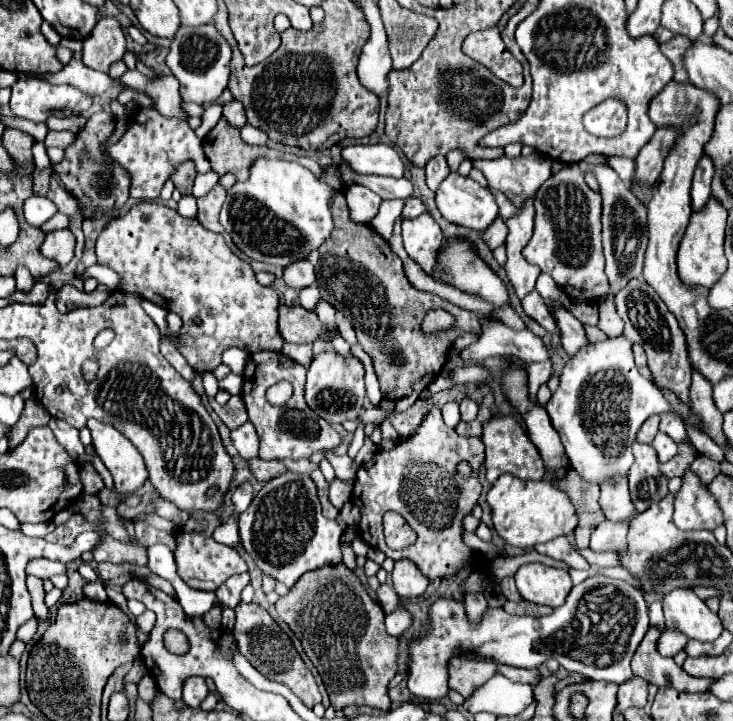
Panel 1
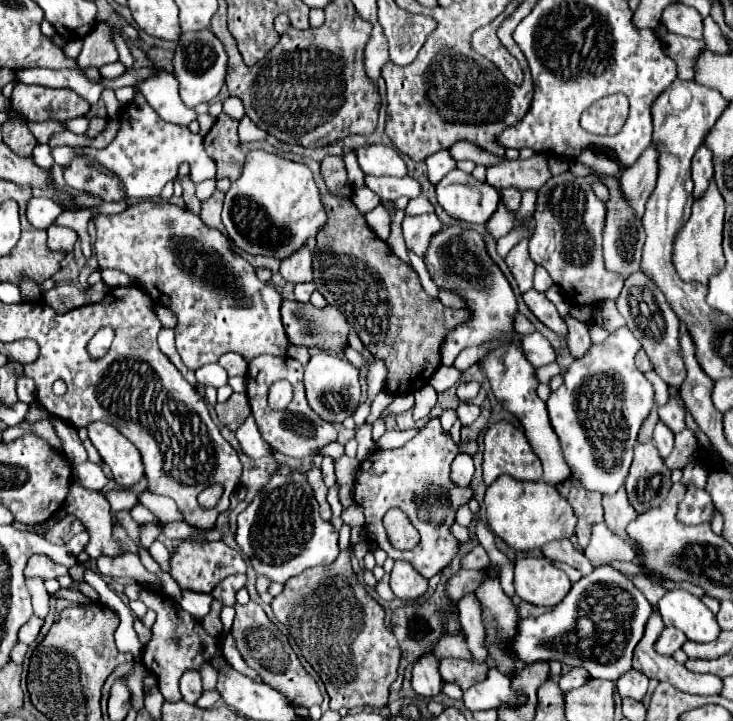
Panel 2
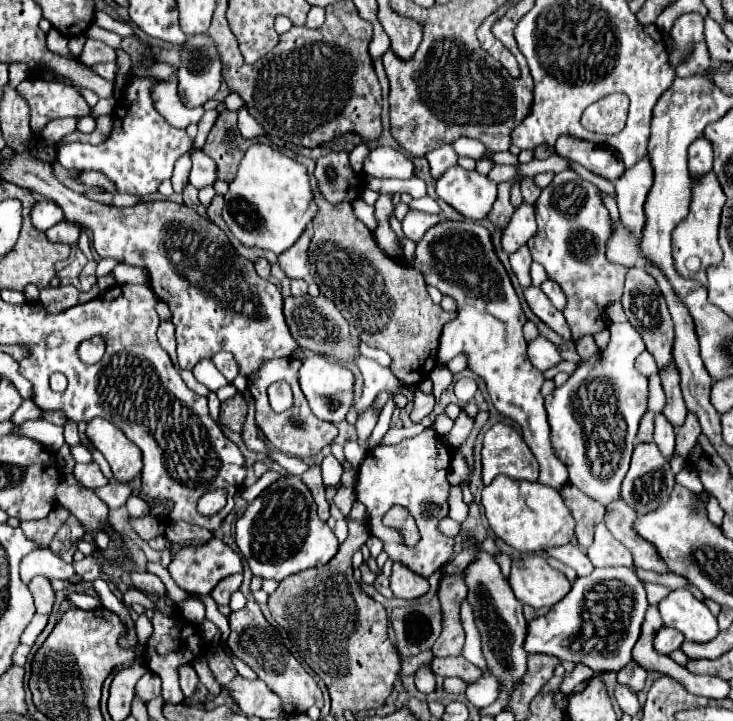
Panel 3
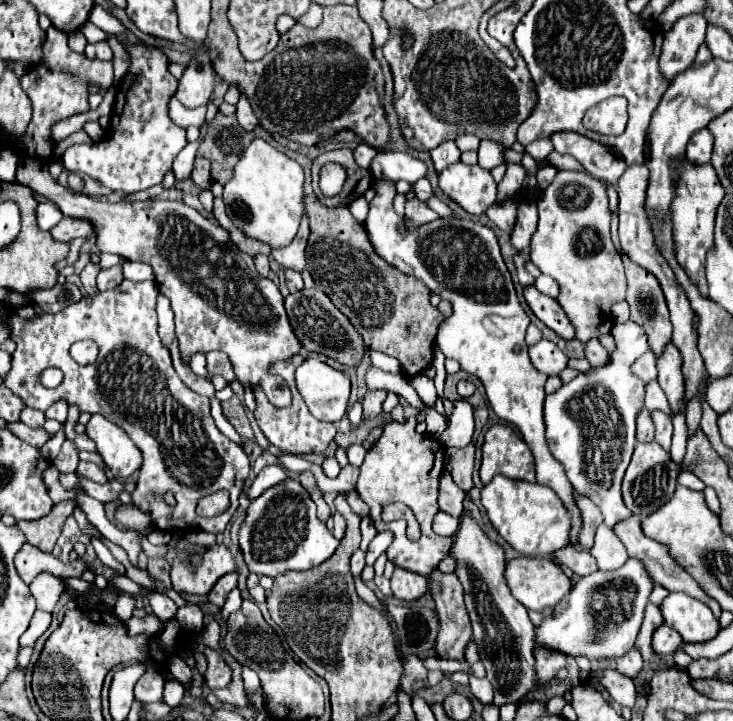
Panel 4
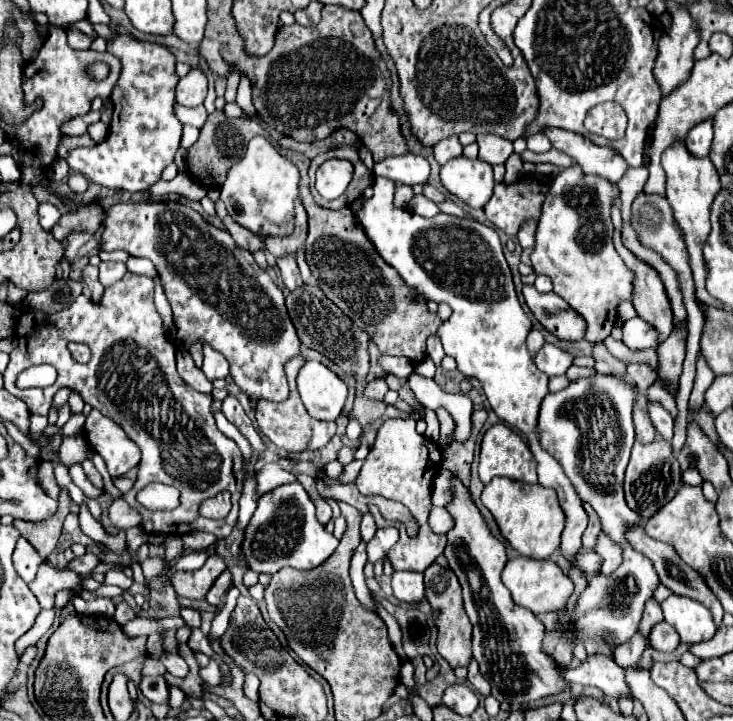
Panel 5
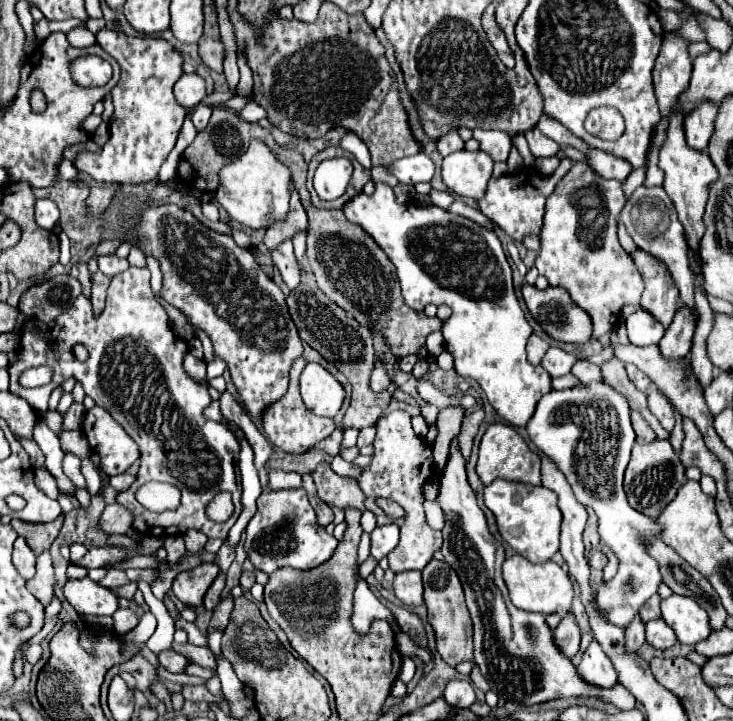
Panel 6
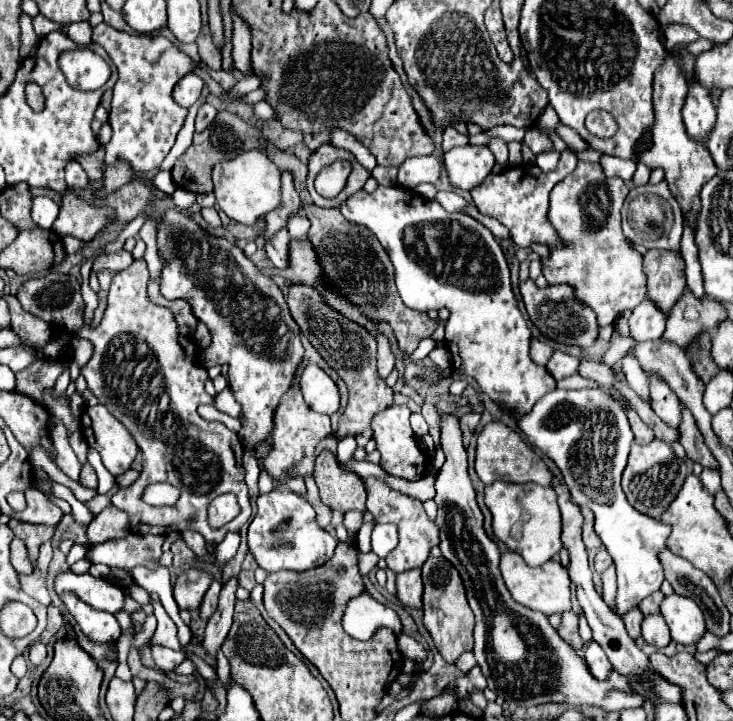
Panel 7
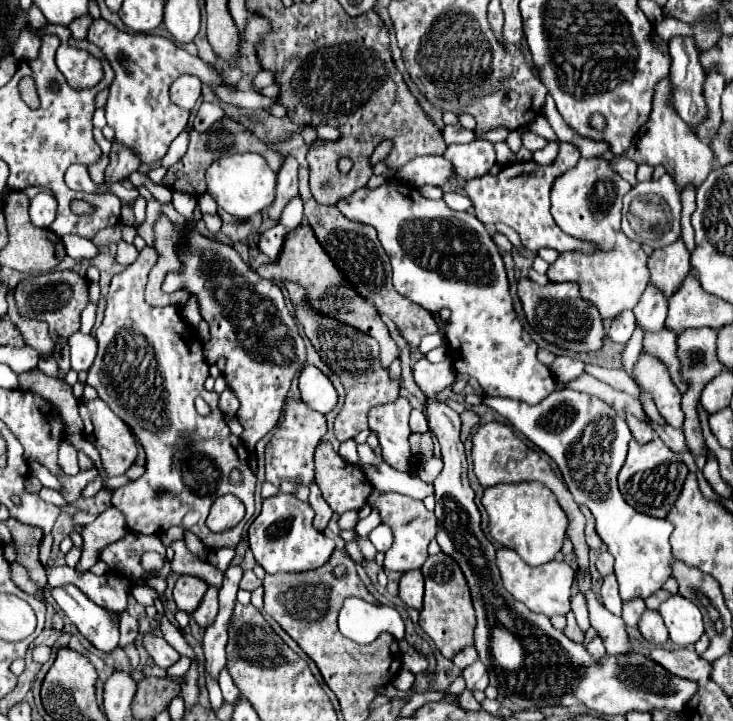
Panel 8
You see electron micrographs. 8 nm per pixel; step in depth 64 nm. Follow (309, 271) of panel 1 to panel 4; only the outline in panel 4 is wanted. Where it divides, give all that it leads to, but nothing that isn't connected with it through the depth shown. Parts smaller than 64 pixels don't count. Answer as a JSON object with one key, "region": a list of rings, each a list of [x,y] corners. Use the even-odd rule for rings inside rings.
{"region":[[[302,216],[302,222],[300,222],[300,228],[298,228],[296,238],[294,238],[288,246],[272,248],[272,256],[276,258],[276,262],[280,262],[280,264],[286,266],[286,268],[302,270],[302,268],[306,266],[306,254],[304,254],[304,248],[306,248],[308,234],[310,234],[310,232],[308,232],[308,218]]]}

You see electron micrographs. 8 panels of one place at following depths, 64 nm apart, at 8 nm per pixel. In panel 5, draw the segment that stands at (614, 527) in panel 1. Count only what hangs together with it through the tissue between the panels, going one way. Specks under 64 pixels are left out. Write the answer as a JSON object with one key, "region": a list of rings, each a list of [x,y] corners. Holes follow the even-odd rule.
{"region":[[[600,534],[598,536],[598,544],[596,544],[596,552],[604,558],[604,564],[602,564],[602,574],[610,576],[618,566],[620,566],[620,548],[616,548],[616,544],[612,544],[612,540],[608,540],[608,536]]]}

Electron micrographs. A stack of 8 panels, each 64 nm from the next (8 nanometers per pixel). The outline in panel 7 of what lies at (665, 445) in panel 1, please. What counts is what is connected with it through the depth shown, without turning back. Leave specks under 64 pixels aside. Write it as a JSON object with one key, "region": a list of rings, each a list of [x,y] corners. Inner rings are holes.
{"region":[[[646,372],[648,382],[650,382],[650,396],[652,396],[652,410],[672,428],[680,426],[682,414],[680,414],[680,400],[678,396],[668,388],[668,384],[664,384],[664,380],[660,380],[658,374]]]}

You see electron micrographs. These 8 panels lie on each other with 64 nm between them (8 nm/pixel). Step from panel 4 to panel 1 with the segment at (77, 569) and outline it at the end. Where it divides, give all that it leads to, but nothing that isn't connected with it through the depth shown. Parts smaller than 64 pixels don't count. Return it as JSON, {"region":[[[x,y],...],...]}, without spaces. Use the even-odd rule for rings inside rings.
{"region":[[[32,558],[26,566],[26,574],[36,578],[52,578],[56,574],[66,574],[66,566],[60,562],[52,562],[48,558]]]}

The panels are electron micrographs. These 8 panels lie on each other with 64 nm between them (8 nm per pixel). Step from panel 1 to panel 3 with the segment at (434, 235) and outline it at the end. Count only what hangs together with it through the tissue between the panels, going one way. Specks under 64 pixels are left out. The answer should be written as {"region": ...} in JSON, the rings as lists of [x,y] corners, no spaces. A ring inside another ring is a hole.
{"region":[[[408,210],[408,214],[402,220],[402,230],[412,242],[416,242],[416,240],[420,240],[420,236],[424,236],[424,232],[432,224],[438,224],[438,222],[440,222],[438,214],[428,214],[428,212],[420,212],[420,210]]]}

